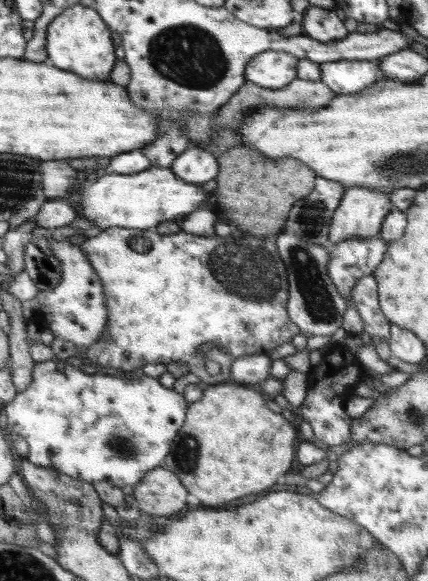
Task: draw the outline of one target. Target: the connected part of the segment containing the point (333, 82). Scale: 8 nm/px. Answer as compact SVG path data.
M376 60L334 61L320 64L320 69L322 75L319 80L325 82L337 95L360 93L381 80L381 64L378 65Z

